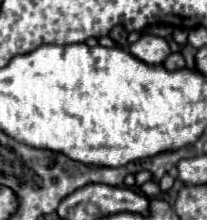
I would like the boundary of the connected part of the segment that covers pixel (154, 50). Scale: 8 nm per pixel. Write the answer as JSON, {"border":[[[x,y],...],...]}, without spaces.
{"border":[[[142,35],[136,43],[128,49],[136,59],[148,63],[148,65],[162,65],[162,61],[170,55],[170,47],[162,37],[154,35]]]}

